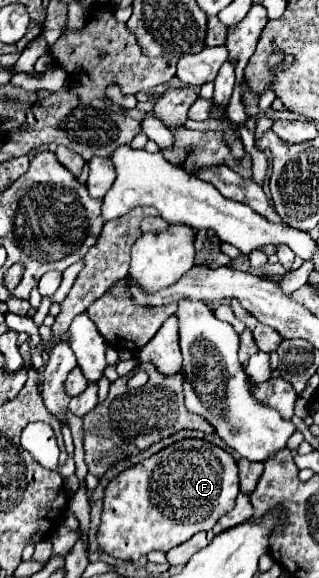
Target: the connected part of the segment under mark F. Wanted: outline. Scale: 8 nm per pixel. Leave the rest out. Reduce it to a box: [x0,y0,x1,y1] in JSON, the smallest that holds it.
[99,439,239,561]

